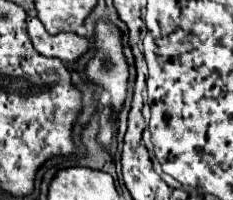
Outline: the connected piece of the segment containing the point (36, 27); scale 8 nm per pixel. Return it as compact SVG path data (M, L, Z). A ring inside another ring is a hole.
M27 16L27 30L33 40L33 46L39 54L49 58L59 58L67 62L77 62L85 52L91 50L89 38L83 38L73 32L61 32L61 34L49 34L39 18Z

